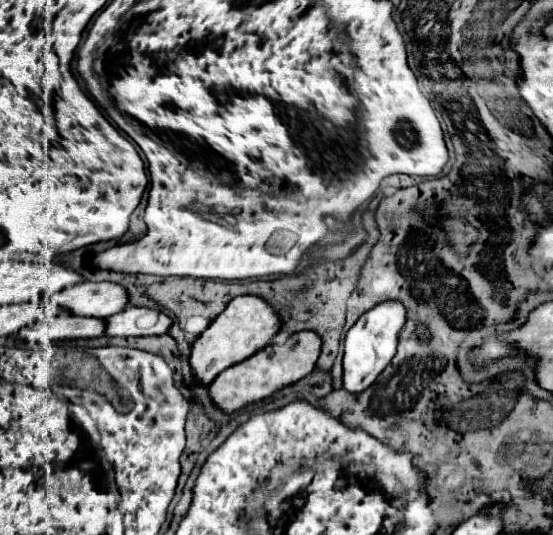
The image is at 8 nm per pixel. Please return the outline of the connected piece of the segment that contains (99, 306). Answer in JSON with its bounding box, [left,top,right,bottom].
[52,282,130,318]

